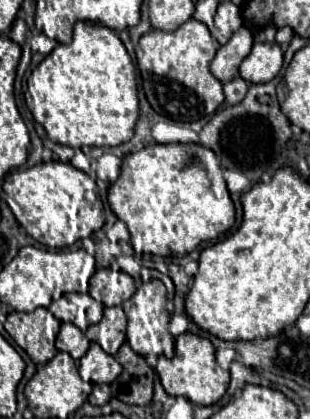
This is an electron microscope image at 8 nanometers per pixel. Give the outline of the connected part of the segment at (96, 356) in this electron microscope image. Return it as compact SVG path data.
M90 344L90 350L80 358L80 376L84 382L112 384L120 372L122 366L98 344Z

